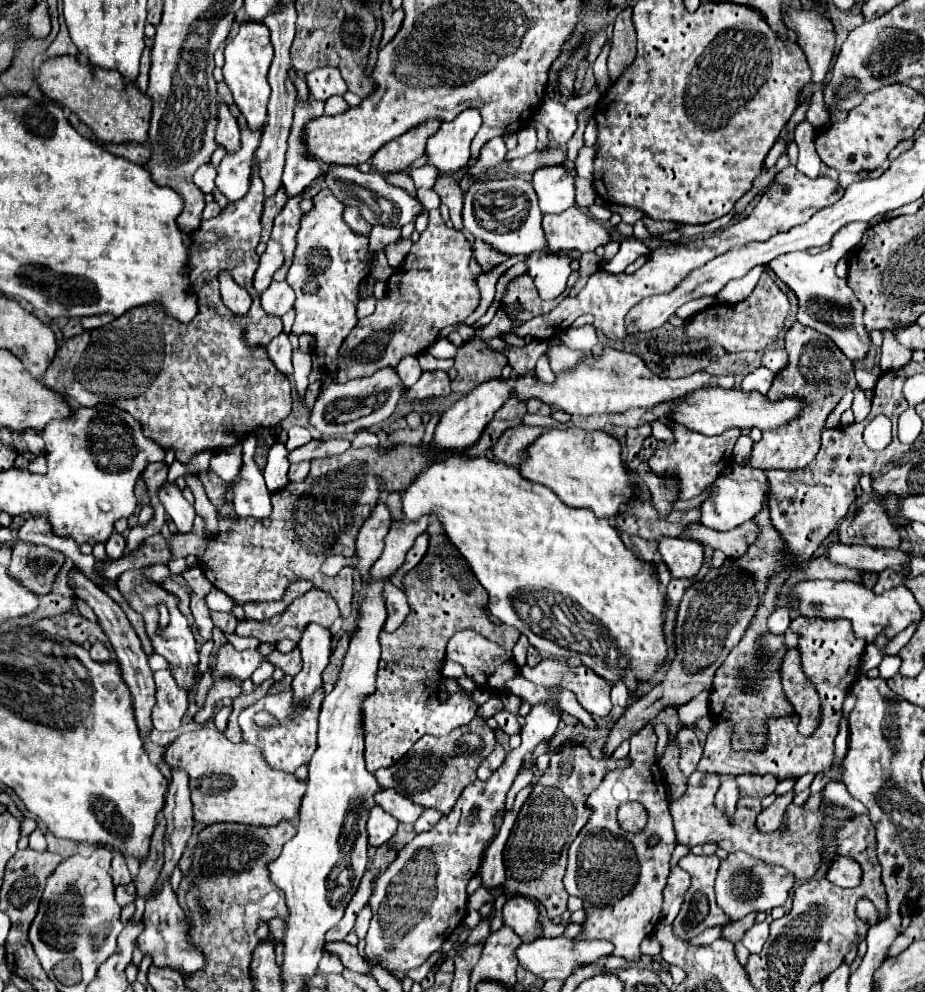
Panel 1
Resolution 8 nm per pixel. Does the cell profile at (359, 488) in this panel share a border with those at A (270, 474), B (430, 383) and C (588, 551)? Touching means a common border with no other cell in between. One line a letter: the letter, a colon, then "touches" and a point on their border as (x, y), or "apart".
A: touches (282, 488)
B: apart
C: touches (418, 474)

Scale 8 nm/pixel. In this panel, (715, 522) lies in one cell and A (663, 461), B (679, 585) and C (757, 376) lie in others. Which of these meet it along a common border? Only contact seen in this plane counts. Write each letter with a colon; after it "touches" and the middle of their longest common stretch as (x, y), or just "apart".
A: touches (718, 477)
B: apart
C: apart

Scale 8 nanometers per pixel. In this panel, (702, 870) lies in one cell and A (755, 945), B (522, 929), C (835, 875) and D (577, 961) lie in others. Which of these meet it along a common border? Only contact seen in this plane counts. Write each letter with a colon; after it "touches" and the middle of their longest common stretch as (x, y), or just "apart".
A: apart
B: apart
C: apart
D: apart

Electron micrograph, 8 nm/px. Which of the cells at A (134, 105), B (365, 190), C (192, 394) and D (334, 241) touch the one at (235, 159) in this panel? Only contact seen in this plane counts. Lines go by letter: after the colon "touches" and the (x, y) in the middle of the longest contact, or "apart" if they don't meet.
A: apart
B: apart
C: touches (247, 191)
D: apart

